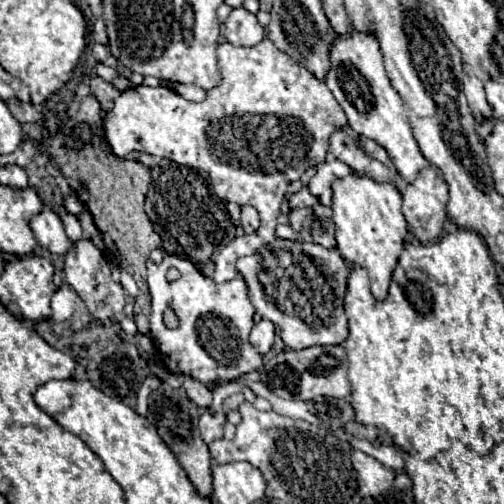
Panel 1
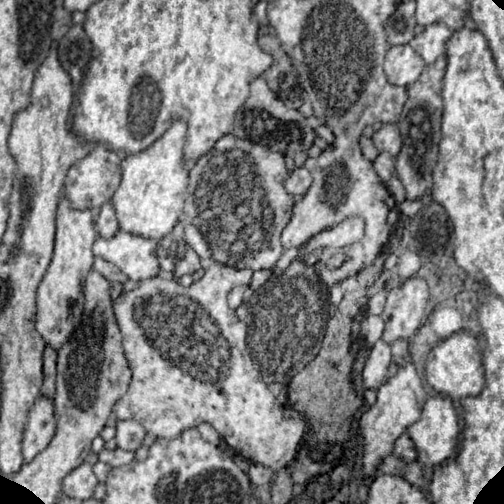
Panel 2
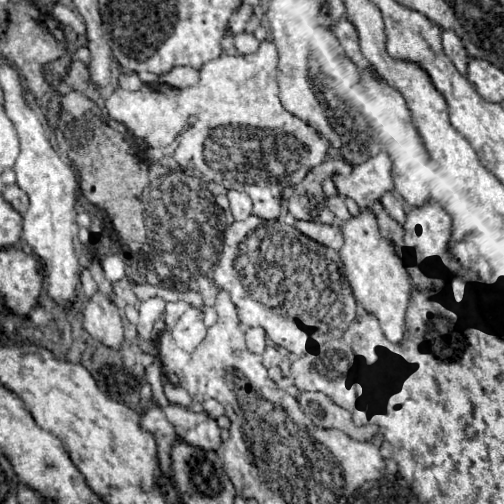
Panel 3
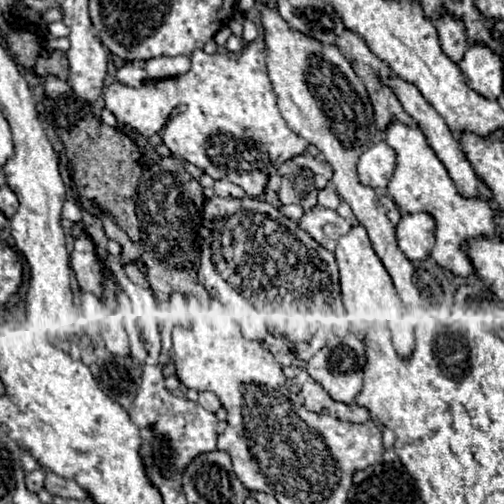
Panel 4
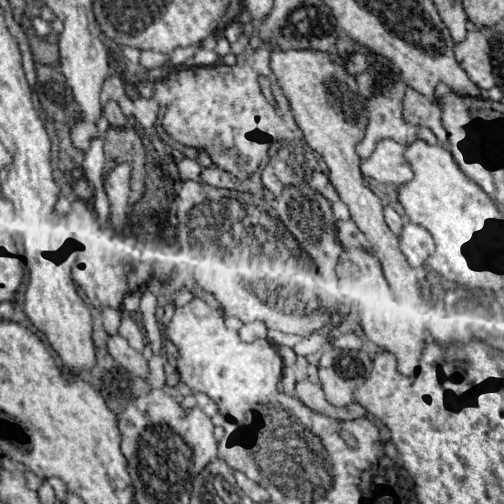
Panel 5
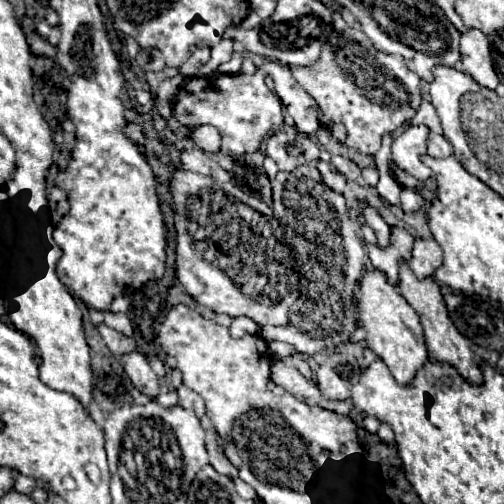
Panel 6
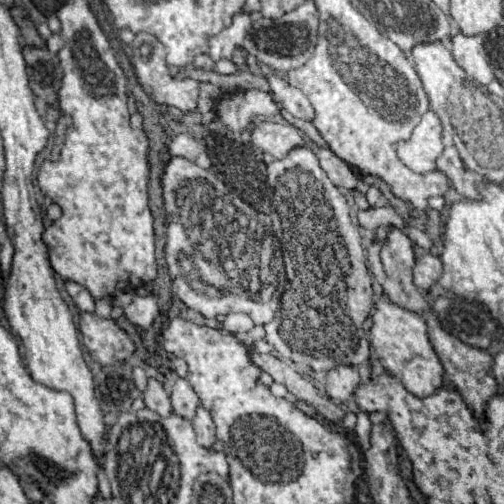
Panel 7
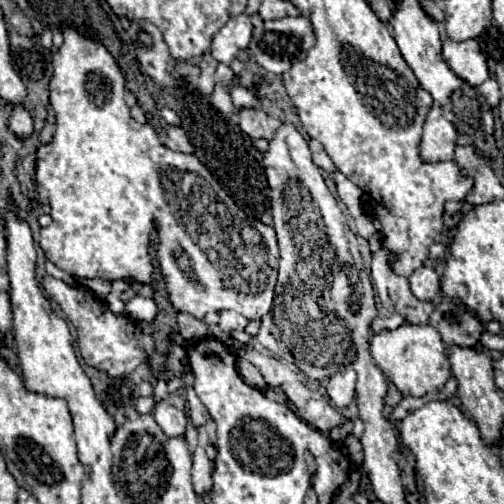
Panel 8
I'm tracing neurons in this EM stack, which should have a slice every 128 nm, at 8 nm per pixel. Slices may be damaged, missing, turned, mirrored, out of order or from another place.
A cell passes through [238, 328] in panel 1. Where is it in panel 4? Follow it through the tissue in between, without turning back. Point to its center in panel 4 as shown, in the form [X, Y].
[306, 460]

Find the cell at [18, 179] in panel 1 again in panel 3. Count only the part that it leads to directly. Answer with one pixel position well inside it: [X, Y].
[15, 196]

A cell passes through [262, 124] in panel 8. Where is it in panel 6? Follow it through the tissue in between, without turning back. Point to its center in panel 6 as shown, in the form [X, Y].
[287, 149]

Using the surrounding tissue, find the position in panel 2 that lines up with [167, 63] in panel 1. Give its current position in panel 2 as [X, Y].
[209, 455]

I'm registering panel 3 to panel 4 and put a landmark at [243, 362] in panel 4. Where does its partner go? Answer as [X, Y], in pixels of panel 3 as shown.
[242, 369]

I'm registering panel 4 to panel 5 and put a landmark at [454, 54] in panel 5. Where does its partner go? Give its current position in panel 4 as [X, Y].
[456, 56]

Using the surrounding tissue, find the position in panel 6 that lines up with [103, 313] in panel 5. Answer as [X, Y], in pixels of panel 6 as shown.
[96, 311]

